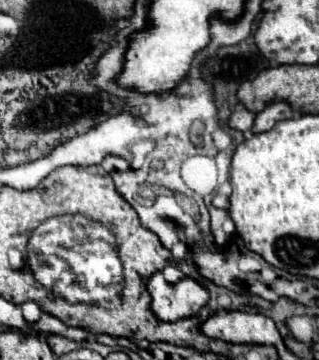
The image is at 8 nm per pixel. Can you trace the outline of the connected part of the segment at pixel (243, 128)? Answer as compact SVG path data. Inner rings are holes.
M236 106L236 110L230 114L228 118L228 128L234 128L234 130L240 130L240 132L248 132L254 124L254 114L248 112L244 106Z

